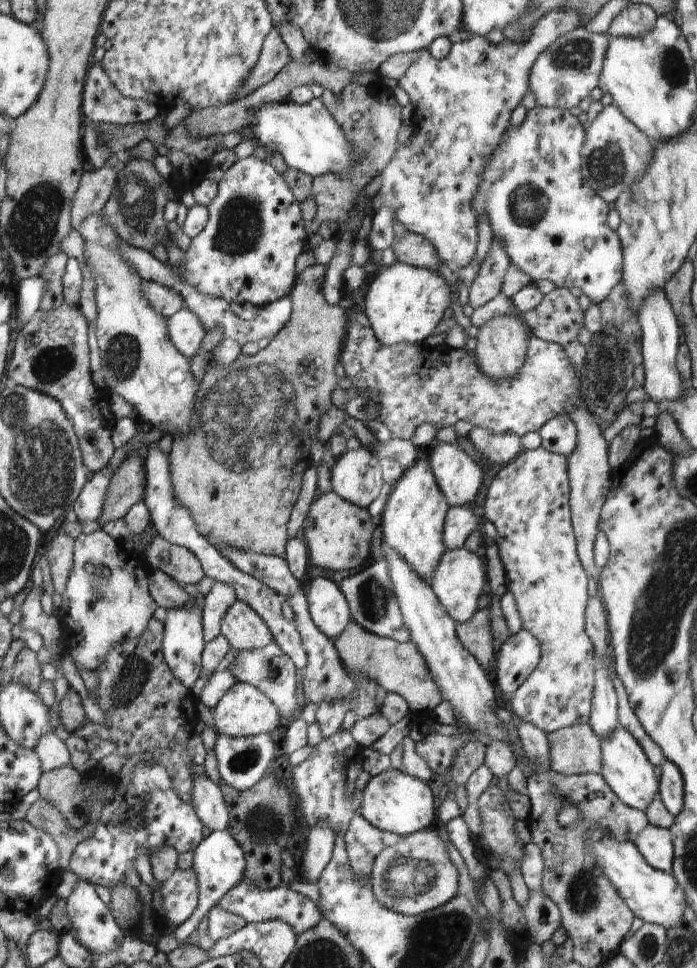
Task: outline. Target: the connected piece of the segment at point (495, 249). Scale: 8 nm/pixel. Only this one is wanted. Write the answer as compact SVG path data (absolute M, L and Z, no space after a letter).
M493 237L490 250L482 261L472 286L469 288L469 303L472 308L477 309L484 306L501 292L501 284L511 263L505 246Z

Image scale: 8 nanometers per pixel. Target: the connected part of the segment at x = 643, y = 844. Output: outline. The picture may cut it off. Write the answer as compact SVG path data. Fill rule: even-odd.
M648 824L639 832L633 843L651 867L671 874L674 860L672 841L668 829Z

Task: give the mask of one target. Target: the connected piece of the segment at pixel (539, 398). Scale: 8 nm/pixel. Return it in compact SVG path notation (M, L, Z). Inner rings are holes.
M364 314L348 316L348 327L339 354L340 366L346 372L354 386L363 389L363 395L378 406L380 420L391 432L393 438L411 440L416 428L421 424L432 425L439 431L446 426L454 426L458 421L468 421L474 427L488 429L492 434L515 434L519 437L527 432L536 432L556 415L568 414L580 401L580 379L570 364L564 350L558 343L543 341L538 337L530 337L527 353L520 370L510 378L493 379L483 373L473 357L465 348L448 347L445 342L438 346L430 346L426 342L421 345L408 343L390 346L382 344L375 337L370 321Z

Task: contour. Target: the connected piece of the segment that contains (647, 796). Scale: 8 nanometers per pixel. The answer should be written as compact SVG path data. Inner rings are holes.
M618 724L613 733L601 739L601 775L614 791L614 794L630 808L645 812L646 807L654 798L659 789L659 778L656 778L657 768L654 768L642 747L636 739L623 727Z

